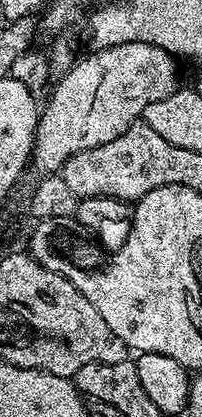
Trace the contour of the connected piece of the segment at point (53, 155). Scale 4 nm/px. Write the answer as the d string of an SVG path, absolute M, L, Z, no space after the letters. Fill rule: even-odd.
M123 42L119 46L111 46L110 48L98 48L90 51L90 56L85 56L76 61L72 68L60 73L57 85L53 88L53 93L49 96L49 101L44 101L43 111L37 117L37 133L35 134L35 142L33 143L33 154L31 157L31 168L37 171L38 177L51 176L60 173L61 168L67 162L67 158L71 158L75 154L79 154L83 150L91 150L95 146L103 146L103 142L111 142L115 138L119 138L119 134L123 134L123 130L127 130L132 124L140 121L144 117L147 106L151 106L151 102L159 102L159 98L167 98L167 94L175 94L179 87L177 81L177 64L178 61L167 50L163 50L159 46L151 46L145 42Z

